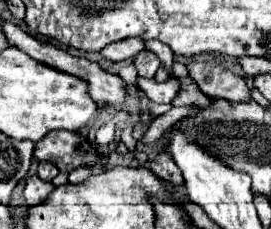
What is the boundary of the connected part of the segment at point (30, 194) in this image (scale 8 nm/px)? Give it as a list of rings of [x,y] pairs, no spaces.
[[[30,176],[30,178],[26,180],[26,188],[24,188],[26,204],[32,206],[32,204],[38,204],[38,202],[46,200],[52,190],[54,190],[54,184],[52,184],[52,182],[44,182],[44,180],[40,180],[38,176]]]

